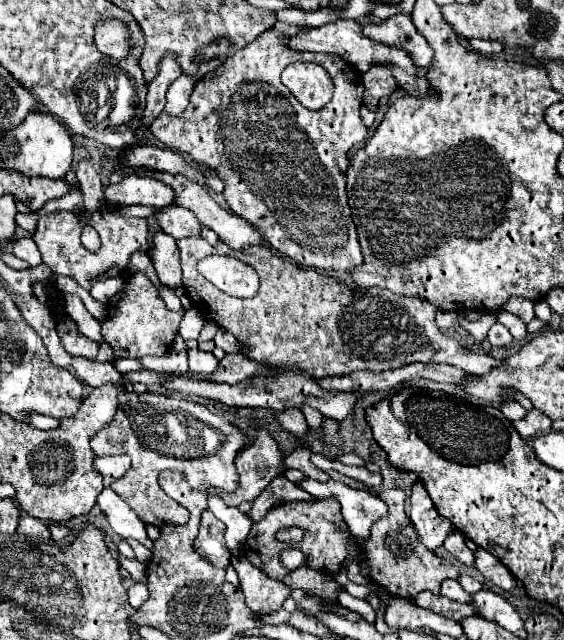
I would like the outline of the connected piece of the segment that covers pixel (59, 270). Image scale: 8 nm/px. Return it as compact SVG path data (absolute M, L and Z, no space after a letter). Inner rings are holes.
M102 206L94 214L64 212L64 210L46 214L38 220L38 226L36 226L36 232L32 234L32 240L36 242L36 246L42 254L42 262L50 270L54 270L58 276L74 278L86 290L90 290L90 286L94 282L100 282L100 280L106 280L112 276L120 276L126 270L128 258L134 252L150 248L146 220L116 214L114 208L110 208L110 206ZM84 226L92 226L102 240L102 248L96 254L88 252L80 244L80 228L84 228Z

